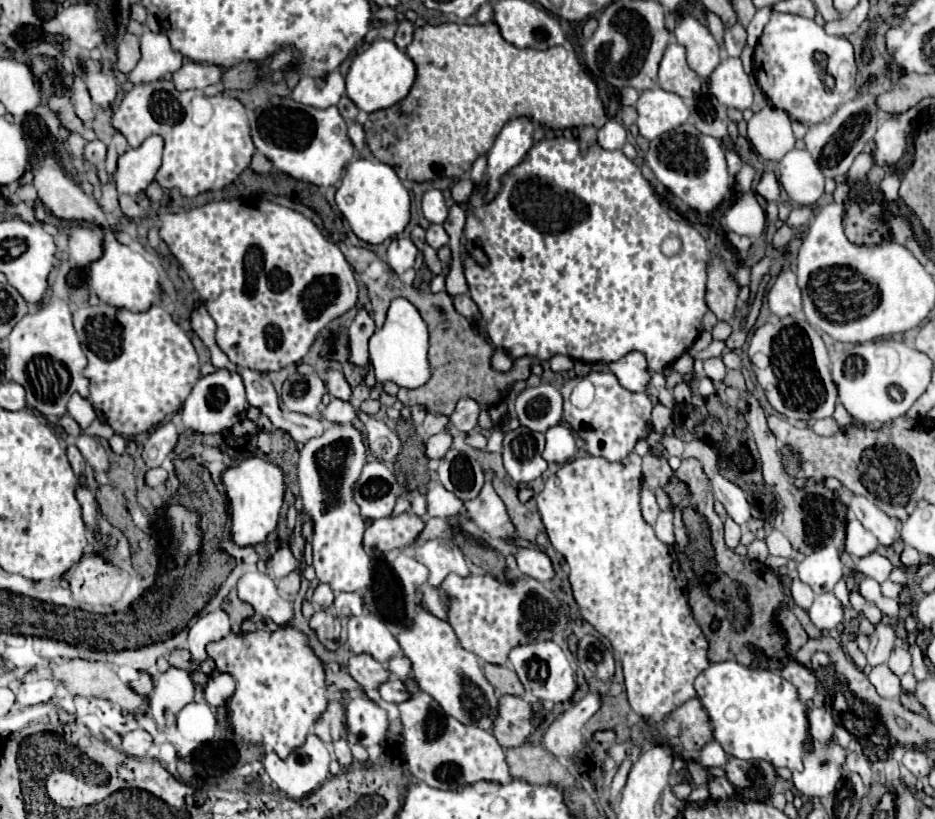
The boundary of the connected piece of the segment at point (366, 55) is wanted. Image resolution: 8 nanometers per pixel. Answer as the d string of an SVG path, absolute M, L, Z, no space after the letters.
M378 39L352 59L350 71L346 75L346 95L360 111L374 113L402 101L410 91L414 77L416 77L416 67L412 59L404 51L400 51L394 45L394 41Z

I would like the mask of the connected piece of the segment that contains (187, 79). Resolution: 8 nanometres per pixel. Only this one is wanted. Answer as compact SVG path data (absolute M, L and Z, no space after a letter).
M188 61L184 63L174 75L172 75L172 83L178 91L186 91L186 89L206 89L208 85L216 85L220 83L222 77L222 69L210 63L194 63Z

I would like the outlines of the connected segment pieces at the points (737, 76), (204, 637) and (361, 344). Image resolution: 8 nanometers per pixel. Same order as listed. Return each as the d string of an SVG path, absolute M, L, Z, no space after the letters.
M726 57L708 79L708 89L726 107L746 111L752 105L752 85L738 57Z
M222 609L200 617L190 627L190 635L188 635L188 651L192 655L192 661L202 663L208 657L206 645L212 641L220 641L226 635L230 635L230 621Z
M362 309L358 311L358 315L354 317L352 325L348 327L348 349L350 349L350 363L366 369L370 365L370 357L368 357L368 339L374 333L374 321L372 317Z

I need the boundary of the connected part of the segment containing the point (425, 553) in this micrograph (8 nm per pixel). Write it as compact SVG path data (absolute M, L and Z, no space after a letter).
M450 539L426 541L424 545L416 547L416 559L428 567L430 571L428 583L432 587L438 587L448 573L458 573L462 577L470 573L466 565L466 557Z

